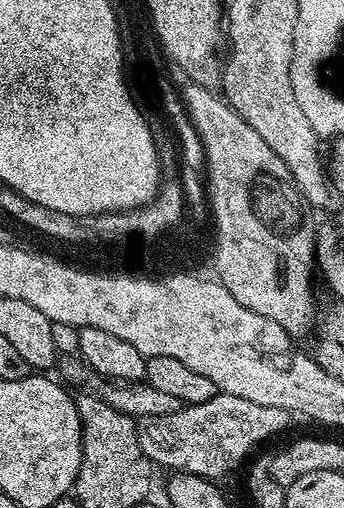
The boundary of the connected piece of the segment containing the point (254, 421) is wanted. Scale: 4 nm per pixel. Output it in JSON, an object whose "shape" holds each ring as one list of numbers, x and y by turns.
{"shape":[[214,395,204,403,184,405,177,413,141,417,137,420,139,440,145,457,156,468,168,467,168,472,184,475,199,475,202,479,218,480,218,475,227,475,258,443,266,441,270,435,283,431,287,427,289,413,273,405,257,405,254,401,245,401,245,397,232,395]]}

